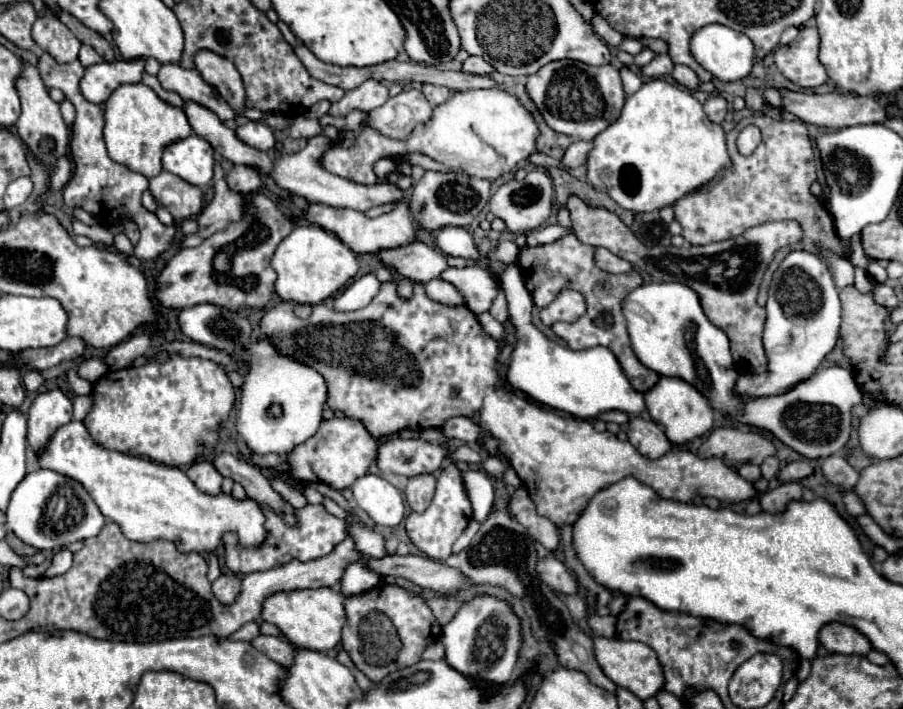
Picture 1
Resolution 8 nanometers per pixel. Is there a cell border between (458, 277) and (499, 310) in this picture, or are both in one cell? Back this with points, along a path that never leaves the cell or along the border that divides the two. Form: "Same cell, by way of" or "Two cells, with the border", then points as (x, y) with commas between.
Two cells, with the border (489, 312), (491, 310), (495, 297), (497, 297), (498, 292), (501, 289)

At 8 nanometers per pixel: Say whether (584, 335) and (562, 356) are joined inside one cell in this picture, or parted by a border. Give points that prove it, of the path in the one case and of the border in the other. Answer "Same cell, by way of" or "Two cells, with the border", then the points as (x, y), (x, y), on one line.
Two cells, with the border (566, 345), (574, 350), (590, 349), (599, 345), (608, 347), (619, 360), (622, 370), (631, 382), (633, 389), (641, 392)

